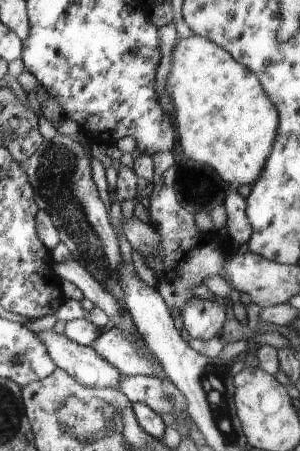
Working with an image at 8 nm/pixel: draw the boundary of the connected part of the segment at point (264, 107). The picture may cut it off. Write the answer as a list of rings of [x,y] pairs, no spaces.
[[[191,35],[180,39],[172,49],[172,68],[166,82],[166,91],[173,97],[174,120],[180,133],[181,149],[189,157],[205,164],[233,188],[253,185],[260,179],[277,137],[278,110],[259,78],[233,56],[208,38]]]

